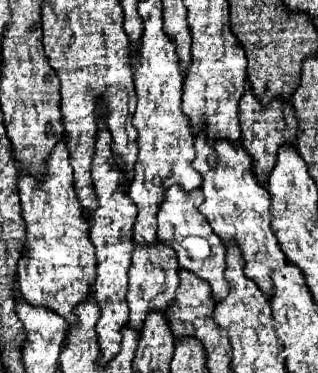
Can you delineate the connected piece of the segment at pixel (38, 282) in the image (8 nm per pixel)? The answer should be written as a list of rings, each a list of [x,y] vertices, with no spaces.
[[[60,141],[46,163],[46,179],[38,181],[30,175],[20,175],[20,201],[22,201],[22,219],[26,223],[26,249],[24,257],[18,261],[18,289],[26,303],[34,307],[48,307],[50,311],[56,311],[60,317],[64,317],[68,323],[76,323],[76,315],[72,315],[72,307],[76,303],[82,303],[82,299],[88,297],[88,291],[92,291],[92,279],[96,277],[96,255],[94,245],[90,241],[90,223],[84,219],[82,205],[76,197],[74,183],[72,183],[72,167],[68,161],[68,149],[66,143]]]

